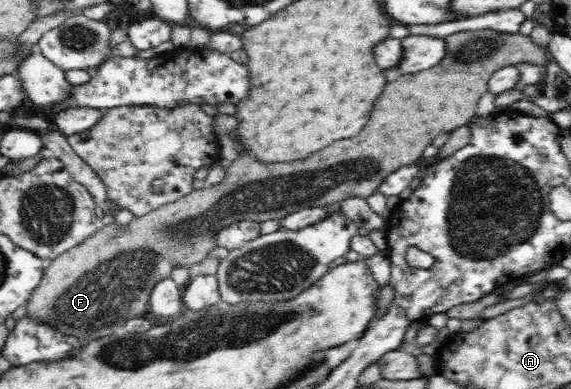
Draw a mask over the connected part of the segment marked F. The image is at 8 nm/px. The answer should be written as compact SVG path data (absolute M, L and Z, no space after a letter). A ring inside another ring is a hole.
M467 31L460 33L453 33L449 35L445 41L447 42L447 55L441 63L430 67L429 69L424 69L418 72L410 73L409 75L401 75L397 81L389 83L381 101L377 101L373 113L371 113L371 119L367 123L367 127L361 131L361 137L353 137L353 139L347 139L347 141L335 141L331 143L329 147L321 149L319 153L311 153L309 157L305 159L297 159L297 161L287 161L287 163L265 163L265 161L259 161L257 155L253 153L239 153L237 159L233 159L229 164L229 168L226 170L225 177L219 181L219 183L206 184L202 189L193 189L187 195L172 201L171 203L166 203L156 207L155 209L150 209L147 213L143 215L134 215L129 221L128 224L119 224L117 220L109 225L102 225L101 229L97 233L91 234L91 237L87 237L83 243L71 247L68 251L65 251L55 257L55 259L49 260L49 265L45 269L45 273L41 276L39 283L32 289L31 297L26 301L27 304L27 313L26 317L33 320L36 324L45 324L49 327L52 327L57 332L69 334L77 339L97 339L97 337L105 337L105 335L111 335L119 325L123 325L126 321L130 319L137 318L137 315L146 315L150 310L149 301L153 292L153 288L160 281L164 279L171 278L172 273L176 268L190 268L193 265L197 265L203 262L205 258L209 258L209 253L213 249L218 247L218 234L228 225L234 224L239 221L256 221L262 222L267 221L268 219L283 219L287 217L290 213L295 213L295 210L306 208L307 206L322 206L327 204L334 204L340 199L345 199L347 196L357 196L366 198L368 195L371 195L375 190L378 189L379 185L383 183L383 180L393 173L398 167L401 167L403 164L407 165L412 161L415 161L417 158L420 158L422 155L423 149L427 145L431 145L431 141L441 133L441 131L451 131L463 123L468 123L472 119L469 115L473 115L477 109L477 101L479 101L479 95L483 96L483 93L486 92L486 83L487 80L491 77L491 74L494 71L497 71L499 68L507 68L508 66L513 66L519 62L531 66L532 68L540 68L541 65L547 63L549 59L549 46L541 47L537 43L533 43L531 37L525 35L505 35L497 33L495 31ZM453 97L461 97L463 103L461 105L455 105L453 103Z

